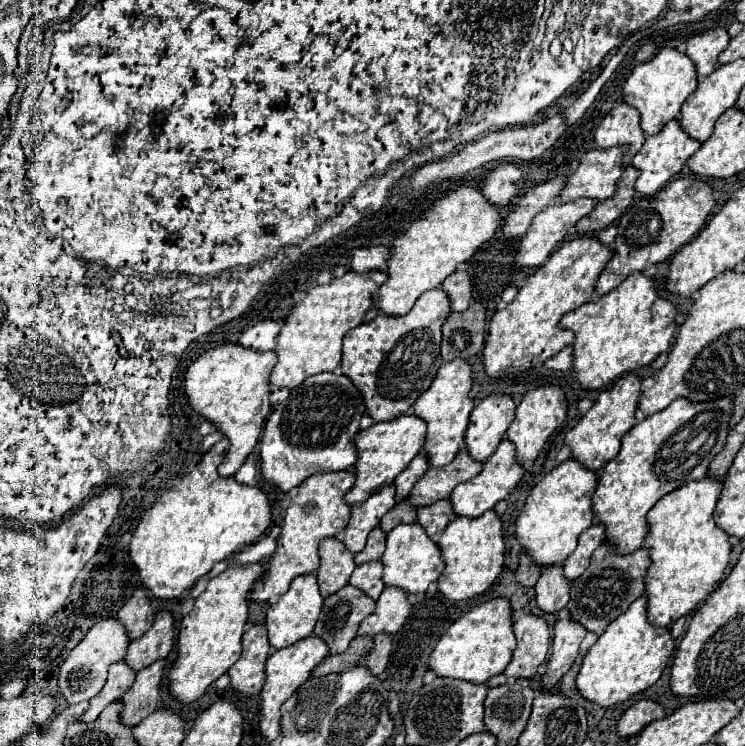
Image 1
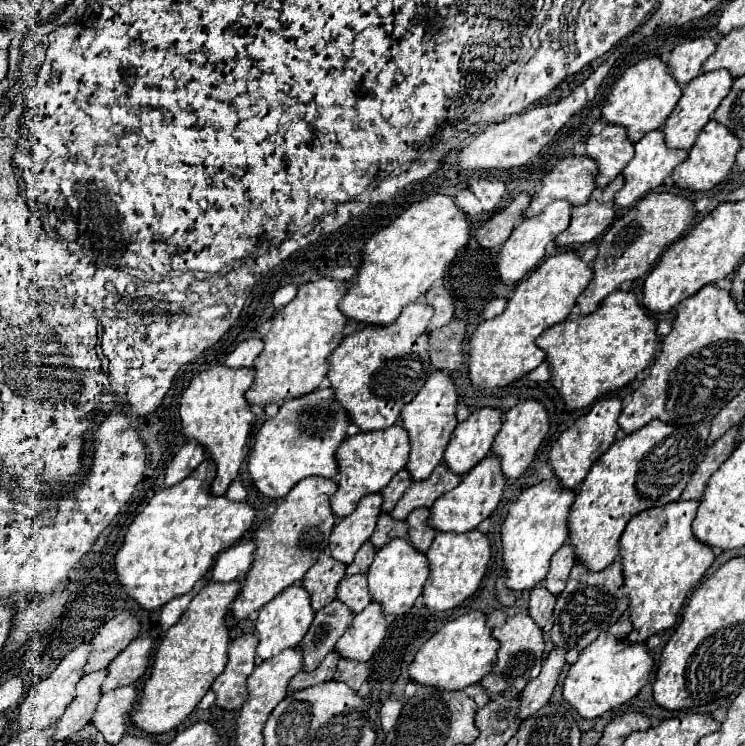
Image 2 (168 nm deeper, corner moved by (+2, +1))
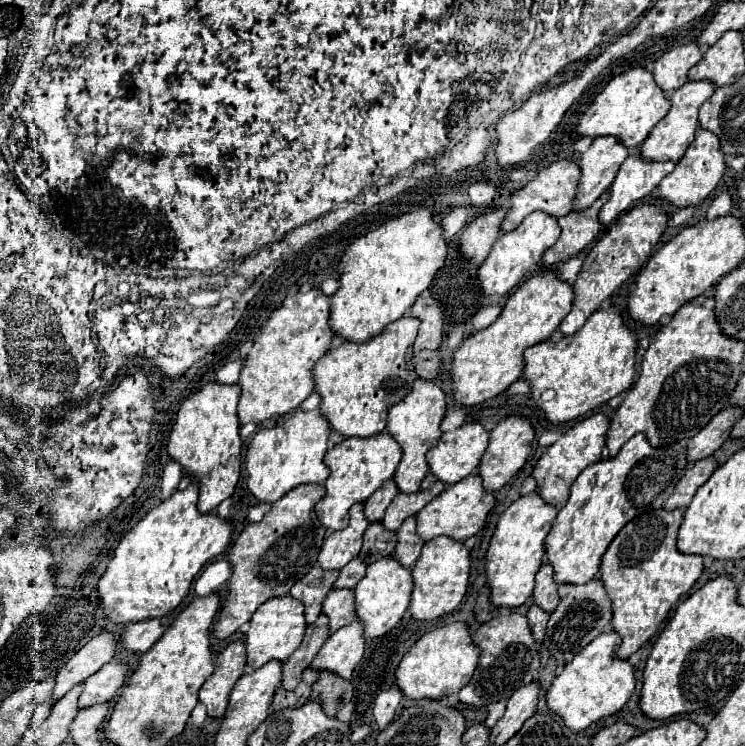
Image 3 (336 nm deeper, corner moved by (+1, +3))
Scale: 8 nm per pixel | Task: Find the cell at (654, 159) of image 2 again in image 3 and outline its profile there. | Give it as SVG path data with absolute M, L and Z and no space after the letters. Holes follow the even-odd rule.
M639 153L629 155L611 185L609 201L599 211L601 225L607 227L619 215L629 211L633 203L647 197L661 183L661 179L669 175L673 169L675 169L673 161L651 163L651 161L645 161Z

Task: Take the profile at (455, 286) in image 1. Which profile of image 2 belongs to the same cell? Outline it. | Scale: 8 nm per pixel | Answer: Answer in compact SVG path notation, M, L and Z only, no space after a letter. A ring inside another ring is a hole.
M434 285L432 289L428 289L426 303L430 303L434 307L434 317L428 325L428 331L434 331L434 329L446 325L454 317L454 297L452 297L452 293L448 293L448 289L444 285Z

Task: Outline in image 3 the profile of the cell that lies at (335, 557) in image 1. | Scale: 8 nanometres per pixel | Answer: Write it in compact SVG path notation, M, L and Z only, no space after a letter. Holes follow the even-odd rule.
M311 569L309 575L305 575L303 579L299 579L293 585L291 597L295 597L297 601L303 603L307 625L311 625L319 617L321 603L323 603L325 595L329 593L335 579L337 579L337 571L325 573L323 569Z

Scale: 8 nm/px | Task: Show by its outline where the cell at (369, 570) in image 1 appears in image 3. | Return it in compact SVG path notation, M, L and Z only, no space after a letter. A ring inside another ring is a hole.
M331 589L323 601L323 615L329 617L329 633L355 621L355 597L349 589Z

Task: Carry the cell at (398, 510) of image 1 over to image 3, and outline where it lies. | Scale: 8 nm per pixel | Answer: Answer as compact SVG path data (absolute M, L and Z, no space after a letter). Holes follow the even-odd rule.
M369 523L363 535L363 547L361 547L359 559L371 565L377 559L391 557L395 545L397 545L397 535L393 531L387 531L385 527L381 527L381 523Z

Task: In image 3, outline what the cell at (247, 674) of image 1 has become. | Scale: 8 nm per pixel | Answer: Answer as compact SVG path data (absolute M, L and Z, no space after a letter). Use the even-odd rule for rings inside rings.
M233 641L217 655L215 671L199 691L199 703L207 707L209 717L217 719L225 715L229 693L237 683L237 679L243 675L245 661L247 661L247 653L243 641Z

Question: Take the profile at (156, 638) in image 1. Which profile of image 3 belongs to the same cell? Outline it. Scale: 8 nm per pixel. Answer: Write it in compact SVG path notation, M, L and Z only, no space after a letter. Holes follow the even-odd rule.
M111 661L105 667L101 667L101 671L97 671L93 677L89 677L83 683L83 691L79 695L79 709L87 709L93 707L95 703L111 701L123 687L125 675L127 675L125 663Z

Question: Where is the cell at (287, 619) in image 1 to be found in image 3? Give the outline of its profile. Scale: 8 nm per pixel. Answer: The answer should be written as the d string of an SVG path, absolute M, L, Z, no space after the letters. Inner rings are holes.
M291 595L287 597L275 597L263 603L251 617L249 621L249 631L245 633L245 645L247 645L247 665L257 669L271 659L285 663L289 655L301 645L303 635L305 635L305 615L301 601L293 599Z

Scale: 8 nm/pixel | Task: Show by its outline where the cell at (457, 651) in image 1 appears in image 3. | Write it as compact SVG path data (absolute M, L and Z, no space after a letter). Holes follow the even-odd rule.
M451 623L425 633L401 659L395 671L395 685L405 699L443 699L463 689L477 667L479 647L473 643L465 623Z

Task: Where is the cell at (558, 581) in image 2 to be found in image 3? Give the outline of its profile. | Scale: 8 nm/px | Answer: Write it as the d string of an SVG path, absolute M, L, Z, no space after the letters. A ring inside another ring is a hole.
M545 563L539 571L537 571L537 579L535 579L535 589L533 589L533 603L537 607L541 607L547 613L553 613L553 609L559 603L559 595L557 595L557 583L553 581L553 567L549 563Z

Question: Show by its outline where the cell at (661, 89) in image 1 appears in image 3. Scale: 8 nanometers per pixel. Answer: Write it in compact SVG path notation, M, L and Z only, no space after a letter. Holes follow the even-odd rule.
M643 67L629 69L627 73L611 79L605 89L593 99L593 103L585 109L577 123L577 135L591 139L611 135L617 137L629 149L639 147L649 135L649 131L655 127L655 123L659 123L667 115L669 107L669 97L665 97L665 93L657 87L649 71L645 71Z

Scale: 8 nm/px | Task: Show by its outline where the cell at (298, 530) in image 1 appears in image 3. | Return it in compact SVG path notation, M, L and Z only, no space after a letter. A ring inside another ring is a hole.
M299 485L285 493L259 523L247 525L235 543L229 547L225 559L233 567L229 579L229 595L217 615L213 635L217 639L231 637L243 623L251 619L259 605L273 597L289 595L293 583L309 573L317 563L317 555L325 541L325 527L315 515L315 503L325 495L323 485Z

